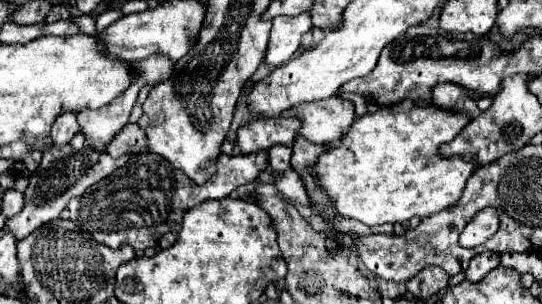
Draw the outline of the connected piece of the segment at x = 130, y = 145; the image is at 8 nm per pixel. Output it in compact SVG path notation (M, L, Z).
M129 122L129 126L123 126L123 130L119 130L119 134L115 134L115 138L107 144L105 152L113 158L119 158L127 152L139 154L145 146L147 146L145 132L137 124Z

